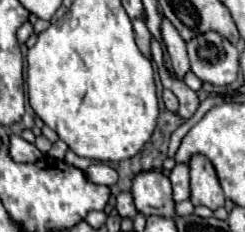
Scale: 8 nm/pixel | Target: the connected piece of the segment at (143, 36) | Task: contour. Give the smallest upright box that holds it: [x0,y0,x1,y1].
[133,19,151,59]

